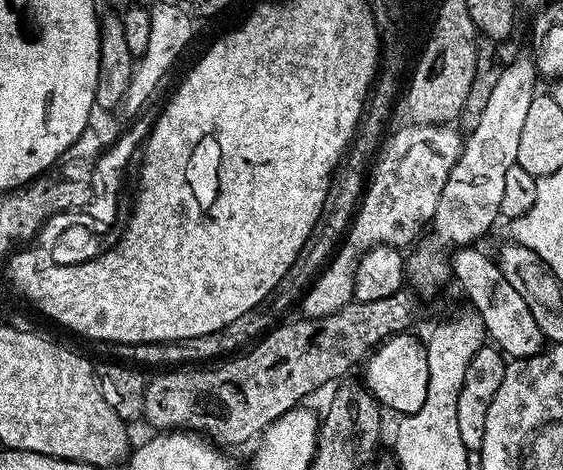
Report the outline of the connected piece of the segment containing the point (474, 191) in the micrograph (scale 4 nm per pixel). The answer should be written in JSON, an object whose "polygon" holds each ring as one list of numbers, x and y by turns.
{"polygon":[[531,58,516,59,512,64,501,66,498,86,492,90,490,98,486,104,486,109,479,119,478,125,474,125,472,131,467,132,463,140,460,156,450,169,450,177,446,181,446,186,442,188,442,197,438,197,438,209,434,209,430,220,430,228,436,234,436,239,447,249,459,249,475,244,476,239,480,239,492,226,496,219,501,218,500,206,502,205,502,193,506,182,506,173,511,167,516,166,518,157,518,141,522,137,522,125,526,122,526,113,530,110,532,96,537,94,536,79,538,72,535,62]]}

